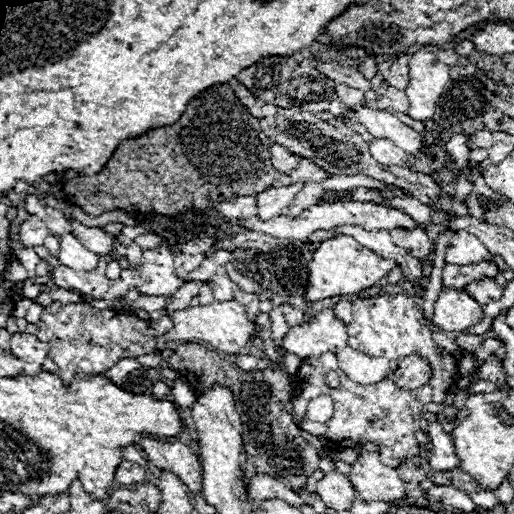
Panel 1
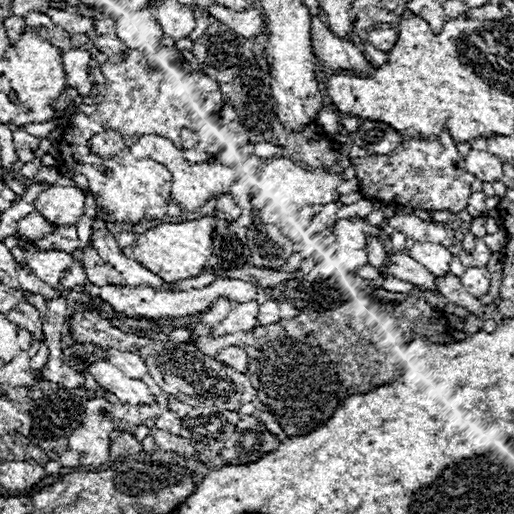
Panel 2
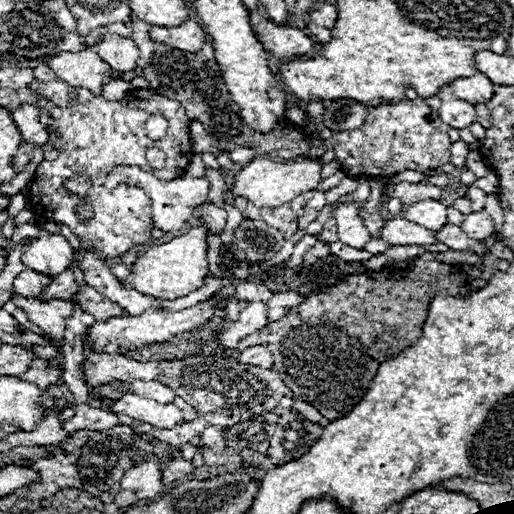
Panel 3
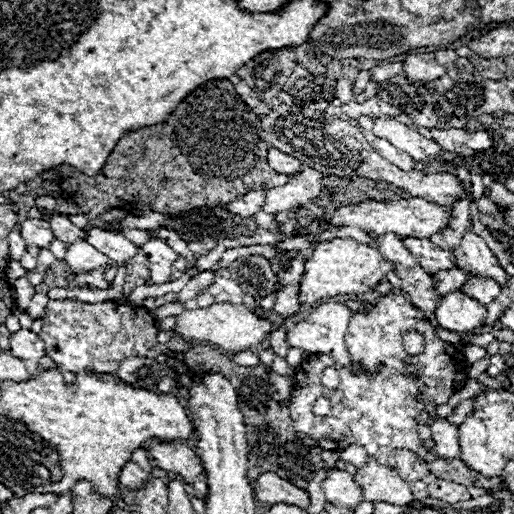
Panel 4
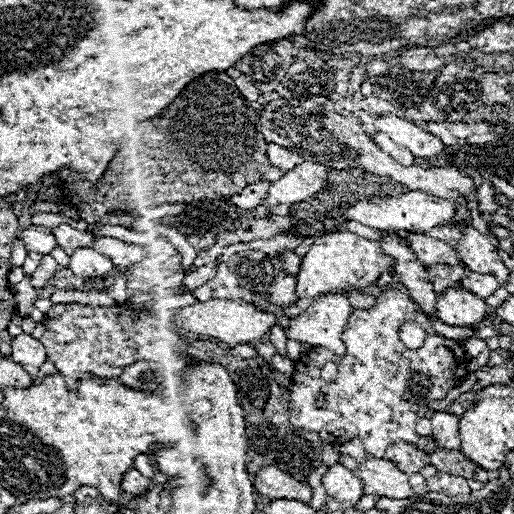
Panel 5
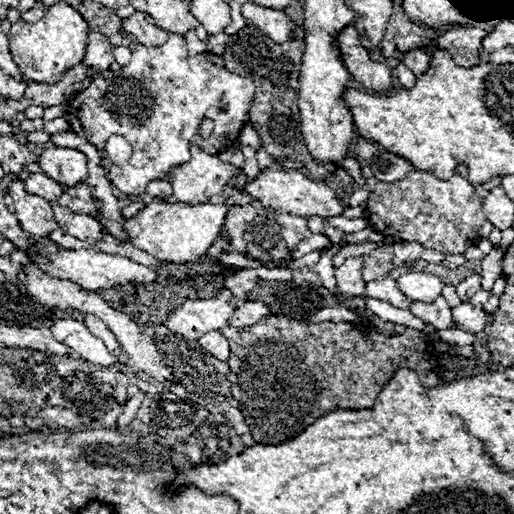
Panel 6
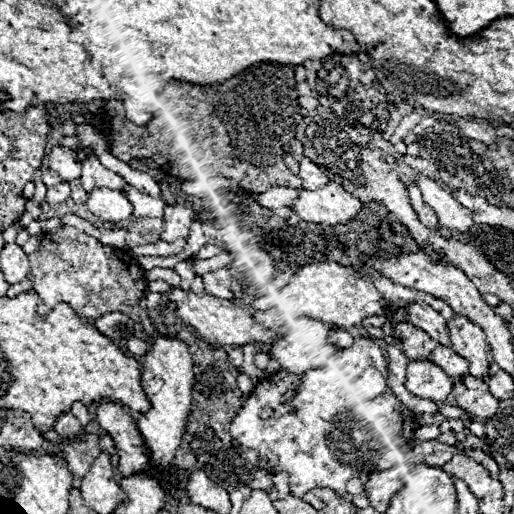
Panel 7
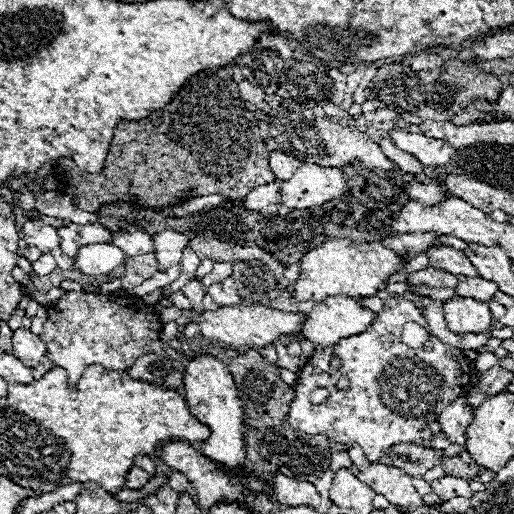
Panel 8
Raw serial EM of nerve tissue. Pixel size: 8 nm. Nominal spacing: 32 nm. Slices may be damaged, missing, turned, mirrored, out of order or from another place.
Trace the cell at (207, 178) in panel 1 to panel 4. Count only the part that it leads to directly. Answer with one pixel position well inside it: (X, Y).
(210, 152)

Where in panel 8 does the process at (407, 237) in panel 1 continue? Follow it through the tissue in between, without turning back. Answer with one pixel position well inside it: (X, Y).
(443, 257)

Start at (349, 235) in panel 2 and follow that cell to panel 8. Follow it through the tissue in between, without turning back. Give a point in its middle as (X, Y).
(170, 244)

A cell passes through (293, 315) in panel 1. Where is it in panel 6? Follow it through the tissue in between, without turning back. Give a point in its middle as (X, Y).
(237, 218)

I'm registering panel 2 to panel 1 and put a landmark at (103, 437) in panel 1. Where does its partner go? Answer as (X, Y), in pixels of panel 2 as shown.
(409, 75)

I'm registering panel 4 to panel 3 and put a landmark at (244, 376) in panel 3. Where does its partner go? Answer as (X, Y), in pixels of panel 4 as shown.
(300, 145)

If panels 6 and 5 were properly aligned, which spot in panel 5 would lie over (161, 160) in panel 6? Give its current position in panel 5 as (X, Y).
(368, 330)

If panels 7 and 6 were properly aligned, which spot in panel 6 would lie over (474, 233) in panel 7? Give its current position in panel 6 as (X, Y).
(45, 318)

